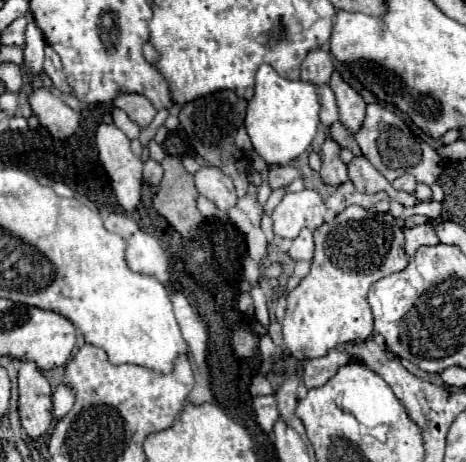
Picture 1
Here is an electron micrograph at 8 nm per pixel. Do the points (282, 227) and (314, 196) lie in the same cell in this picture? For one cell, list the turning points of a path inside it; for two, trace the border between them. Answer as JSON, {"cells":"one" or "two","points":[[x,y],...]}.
{"cells":"one","points":[[294,209]]}

